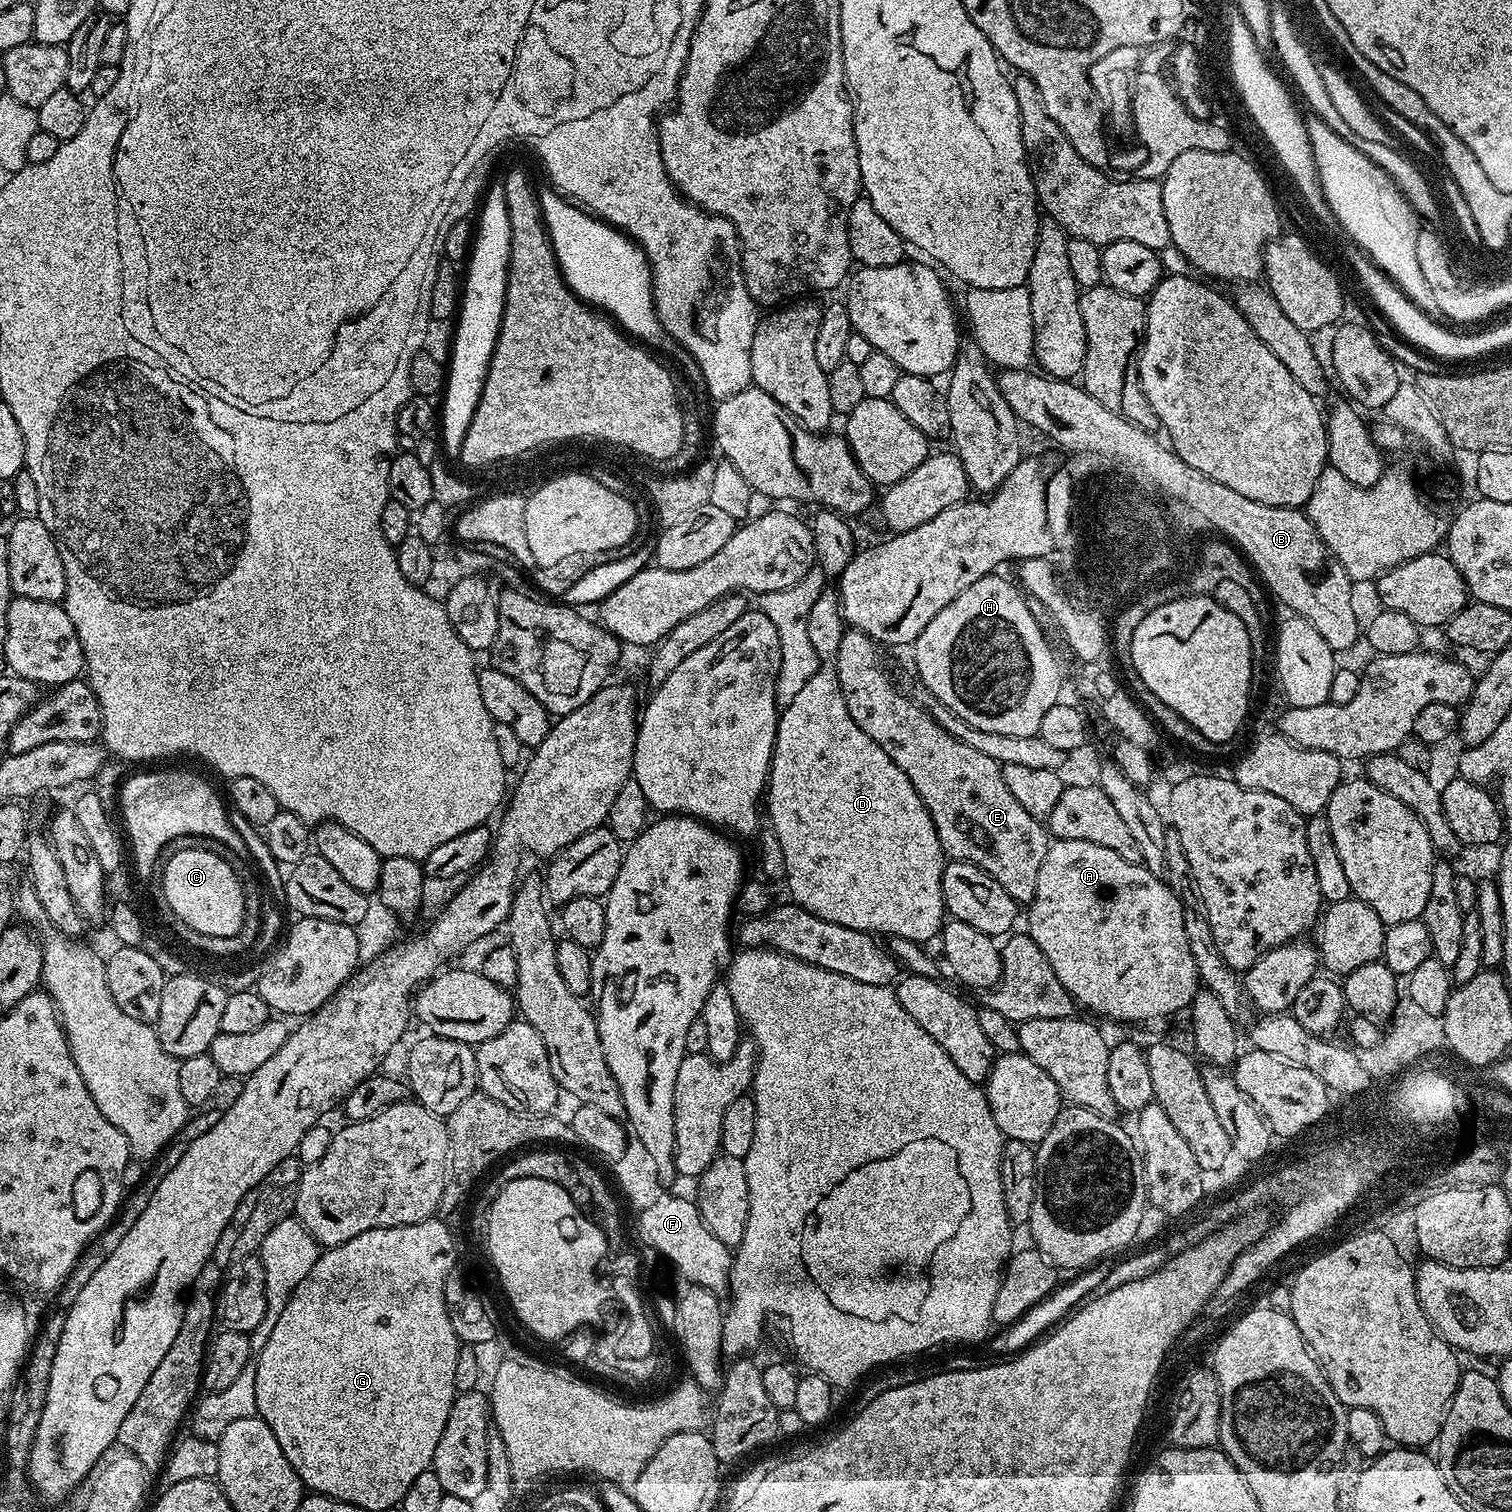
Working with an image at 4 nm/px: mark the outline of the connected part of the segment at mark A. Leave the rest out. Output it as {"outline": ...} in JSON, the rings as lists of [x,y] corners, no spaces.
{"outline":[[[1053,839],[1046,850],[1046,858],[1042,858],[1042,870],[1038,870],[1038,890],[1032,903],[1027,905],[1026,912],[1028,912],[1026,935],[1034,941],[1038,950],[1042,950],[1042,954],[1046,954],[1046,962],[1050,962],[1054,974],[1058,974],[1058,982],[1062,982],[1064,989],[1072,995],[1081,1009],[1089,1008],[1090,1011],[1097,1012],[1108,1020],[1125,1020],[1128,1024],[1134,1023],[1135,1020],[1156,1020],[1159,1016],[1172,1016],[1183,1008],[1185,1011],[1201,987],[1200,975],[1194,957],[1190,954],[1190,942],[1186,942],[1182,902],[1178,902],[1174,890],[1143,864],[1126,862],[1126,858],[1114,854],[1114,850],[1106,850],[1106,846],[1094,846],[1094,842],[1081,840]]]}

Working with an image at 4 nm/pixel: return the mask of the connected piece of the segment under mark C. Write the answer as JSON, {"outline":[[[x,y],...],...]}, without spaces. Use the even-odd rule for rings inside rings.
{"outline":[[[203,850],[181,851],[166,865],[163,887],[163,903],[168,903],[169,910],[173,912],[172,916],[184,922],[186,926],[201,932],[202,935],[218,938],[238,934],[244,918],[243,886],[235,876],[234,870],[217,855]]]}

